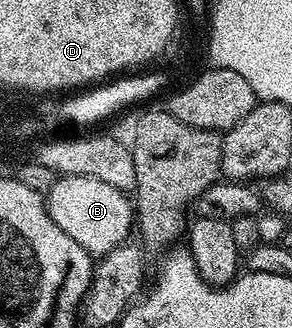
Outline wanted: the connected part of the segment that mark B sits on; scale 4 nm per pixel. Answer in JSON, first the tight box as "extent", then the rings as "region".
{"extent":[45,175,136,256],"region":[[[88,175],[59,177],[45,195],[50,218],[92,256],[103,256],[125,243],[136,226],[136,210],[123,191]]]}

